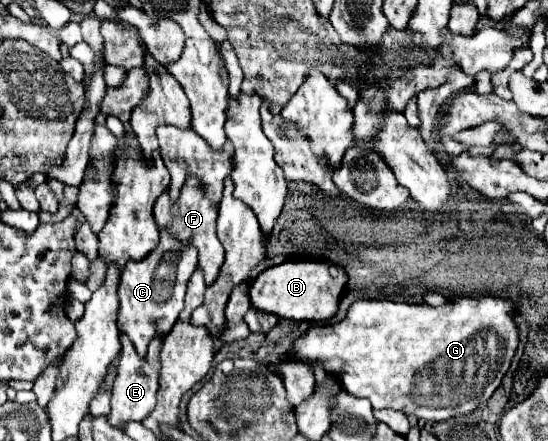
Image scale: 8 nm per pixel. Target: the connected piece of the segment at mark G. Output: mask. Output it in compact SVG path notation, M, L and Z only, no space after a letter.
M455 297L441 307L359 299L351 305L345 321L313 327L299 337L293 343L291 355L305 363L319 359L327 373L341 375L341 385L347 393L367 397L373 409L389 407L427 421L443 421L475 411L501 385L519 347L519 327L513 319L515 309L517 305L503 297Z

